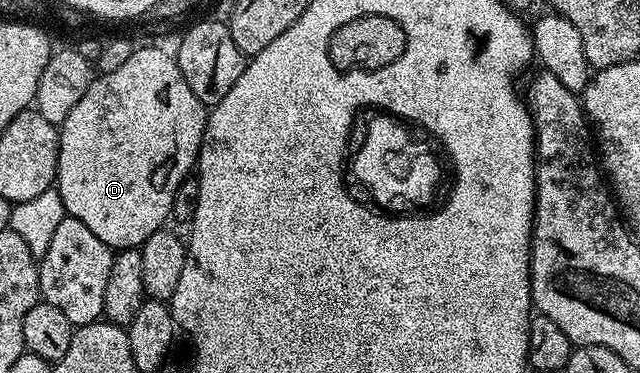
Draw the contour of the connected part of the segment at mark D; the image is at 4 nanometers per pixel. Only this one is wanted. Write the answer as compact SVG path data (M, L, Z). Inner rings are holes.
M133 48L130 59L126 59L126 63L122 63L122 67L118 67L115 71L109 73L99 74L93 80L86 91L86 95L82 95L82 99L78 99L74 111L70 111L70 115L66 115L66 119L58 127L60 150L58 151L58 167L56 168L54 188L61 195L65 214L84 223L102 243L108 244L113 251L135 249L143 245L146 239L150 239L150 235L154 235L154 231L165 228L166 222L172 216L172 204L178 187L197 168L200 144L206 131L209 112L209 106L202 104L198 95L194 95L194 91L190 91L190 83L186 83L175 56L169 50L167 53L164 49Z

